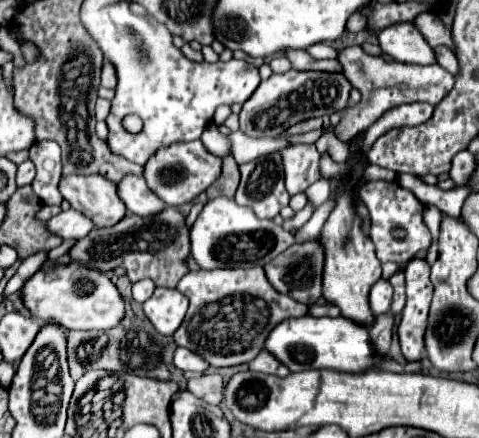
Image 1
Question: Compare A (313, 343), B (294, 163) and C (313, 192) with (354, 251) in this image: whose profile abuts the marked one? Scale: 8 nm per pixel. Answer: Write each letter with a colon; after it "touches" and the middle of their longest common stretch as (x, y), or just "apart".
A: touches (354, 320)
B: touches (320, 165)
C: touches (330, 182)

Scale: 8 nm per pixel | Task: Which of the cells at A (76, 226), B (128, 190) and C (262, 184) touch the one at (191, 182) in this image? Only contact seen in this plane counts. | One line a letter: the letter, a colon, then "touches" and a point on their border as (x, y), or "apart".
A: apart
B: touches (153, 191)
C: apart

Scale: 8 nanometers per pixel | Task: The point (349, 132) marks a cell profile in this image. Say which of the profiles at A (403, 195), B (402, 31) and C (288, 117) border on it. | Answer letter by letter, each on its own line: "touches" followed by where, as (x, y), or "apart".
A: apart
B: touches (410, 63)
C: touches (347, 79)

